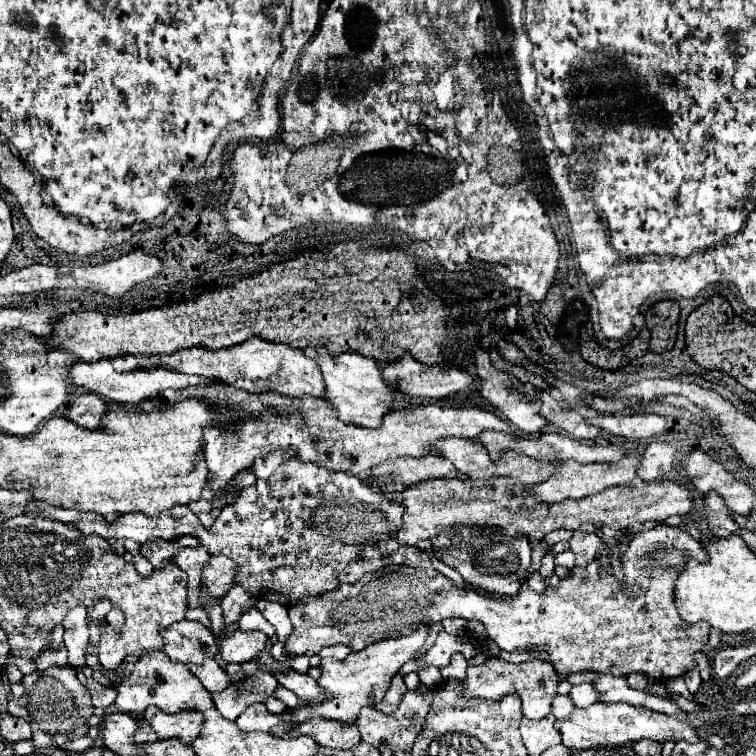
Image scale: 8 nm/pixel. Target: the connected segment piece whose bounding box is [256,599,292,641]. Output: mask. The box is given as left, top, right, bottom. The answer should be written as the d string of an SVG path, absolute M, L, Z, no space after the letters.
M258 599L256 601L256 609L276 627L276 633L278 633L278 639L284 641L290 631L292 631L292 623L288 619L288 609L280 603L272 603L268 599Z

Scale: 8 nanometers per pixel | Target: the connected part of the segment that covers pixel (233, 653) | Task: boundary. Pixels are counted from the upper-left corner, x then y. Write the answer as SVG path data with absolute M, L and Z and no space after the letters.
M232 631L218 637L218 657L224 663L246 663L264 651L266 635L262 631Z

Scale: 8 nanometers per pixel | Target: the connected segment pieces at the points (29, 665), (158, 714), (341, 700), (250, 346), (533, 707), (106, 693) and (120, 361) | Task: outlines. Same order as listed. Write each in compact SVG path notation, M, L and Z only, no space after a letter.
M8 653L6 661L8 661L8 665L10 665L10 663L12 663L12 665L16 665L24 675L26 675L26 673L32 673L32 671L36 669L36 665L34 665L34 661L32 661L32 659L20 659L20 657L14 657L12 653Z
M148 707L144 719L156 731L160 739L180 739L184 745L192 745L200 737L204 727L204 715L200 711L178 711L164 713L158 707Z
M424 625L416 629L408 637L396 637L396 639L384 639L380 643L372 643L372 647L366 647L364 651L350 653L344 661L338 659L322 659L322 677L318 683L332 695L332 699L324 703L302 703L298 711L294 711L292 723L302 723L314 717L326 717L326 719L336 719L340 723L354 723L360 715L360 709L366 705L376 705L384 699L388 685L392 677L402 669L402 665L410 659L416 659L426 637L428 637L430 625Z
M252 337L236 347L224 347L224 351L208 351L206 347L194 347L194 349L176 351L174 355L164 355L164 361L162 357L152 357L142 367L152 369L158 365L168 367L170 371L184 371L184 373L194 373L202 377L216 377L232 387L246 389L250 393L276 391L288 397L304 397L304 395L322 397L324 395L324 381L322 381L320 369L314 363L314 359L308 359L300 349L270 343L260 337Z
M490 657L486 663L478 667L468 667L466 671L466 689L464 697L480 697L480 699L500 699L508 693L518 693L522 699L522 713L528 719L540 721L552 711L552 699L558 695L558 675L554 667L548 661L542 661L538 657L528 659L524 663L506 663L500 657Z
M86 677L86 687L88 687L90 695L92 695L92 705L94 705L96 709L106 709L106 707L110 707L110 703L112 703L114 697L116 697L116 693L114 693L112 689L106 689L106 687L100 685L94 677Z
M116 357L112 361L112 365L114 365L116 371L132 371L132 369L138 367L138 363L140 363L138 357Z

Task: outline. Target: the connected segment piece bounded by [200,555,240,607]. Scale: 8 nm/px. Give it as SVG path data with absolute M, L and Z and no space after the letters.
M226 555L210 557L210 561L202 569L202 585L208 589L208 593L200 593L200 605L204 607L208 595L222 599L222 595L236 585L238 569L240 567L236 567L236 563L232 563L232 559L228 559Z

